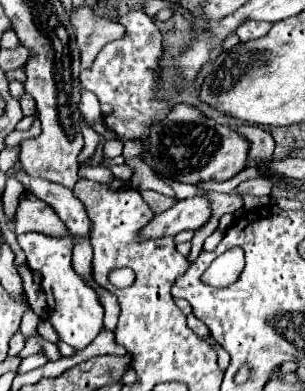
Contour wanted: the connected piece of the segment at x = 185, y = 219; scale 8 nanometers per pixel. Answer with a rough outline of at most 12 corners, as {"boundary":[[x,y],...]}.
{"boundary":[[194,196],[156,214],[142,238],[198,230],[212,216],[210,200]]}

